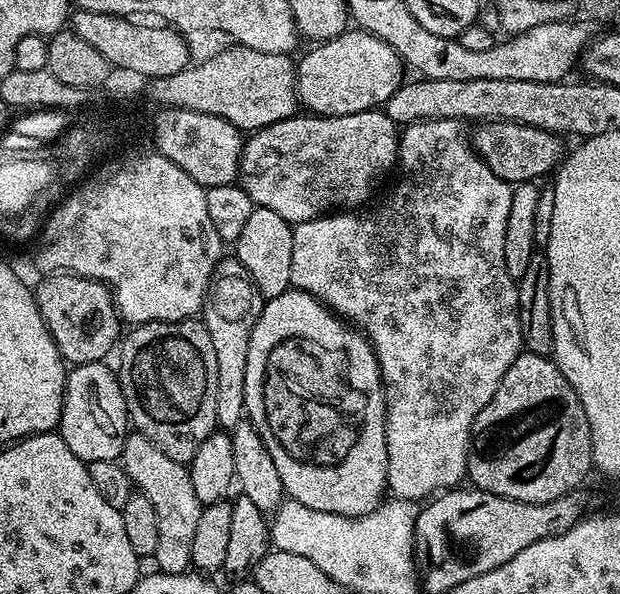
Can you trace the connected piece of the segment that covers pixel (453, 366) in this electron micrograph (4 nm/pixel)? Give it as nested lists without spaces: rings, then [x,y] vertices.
[[[423,119],[421,122],[406,125],[400,131],[397,148],[401,179],[394,184],[393,191],[378,206],[370,205],[364,212],[330,212],[320,218],[312,218],[293,226],[291,240],[293,286],[316,296],[334,314],[356,323],[377,353],[381,380],[385,384],[388,489],[399,498],[425,500],[438,492],[456,487],[460,483],[457,481],[466,477],[469,464],[469,437],[475,416],[479,416],[479,412],[487,408],[487,400],[495,396],[495,388],[499,388],[503,372],[507,372],[507,368],[511,368],[513,361],[523,353],[519,332],[517,282],[511,276],[511,272],[507,272],[507,260],[503,260],[503,240],[507,236],[507,216],[511,212],[513,186],[495,176],[495,172],[491,172],[491,168],[473,149],[467,137],[467,130],[465,134],[461,126],[464,125],[455,119]]]

